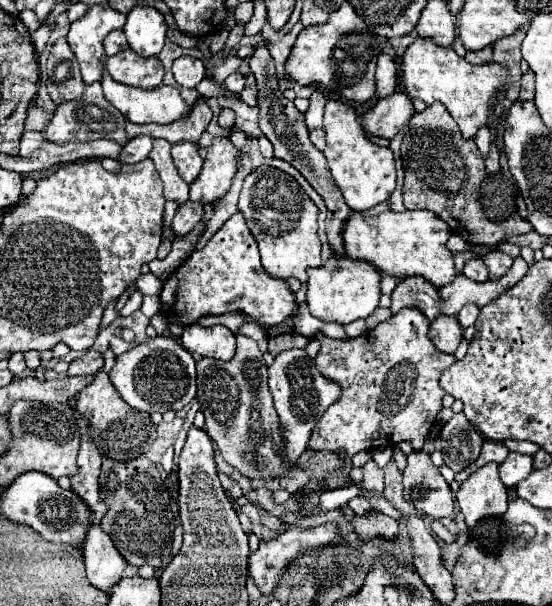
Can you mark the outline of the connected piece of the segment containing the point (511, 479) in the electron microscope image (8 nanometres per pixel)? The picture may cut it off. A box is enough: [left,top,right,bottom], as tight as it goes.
[500,452,534,488]

